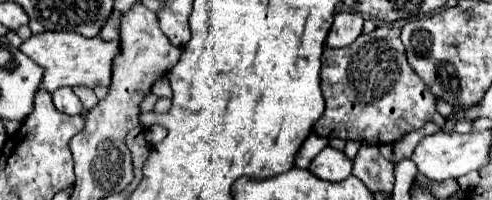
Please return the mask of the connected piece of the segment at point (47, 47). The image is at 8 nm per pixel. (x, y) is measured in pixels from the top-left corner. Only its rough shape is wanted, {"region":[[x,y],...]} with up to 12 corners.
{"region":[[43,32],[19,50],[41,88],[111,84],[119,40]]}

